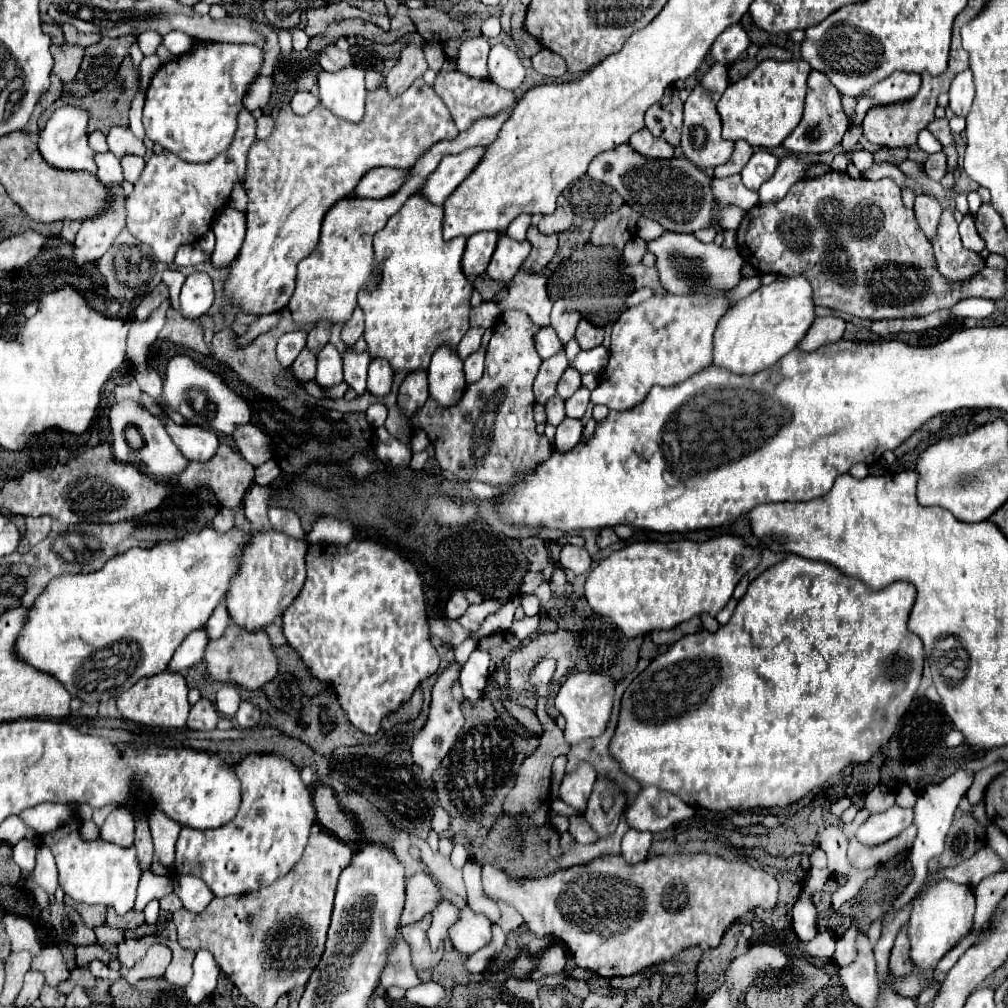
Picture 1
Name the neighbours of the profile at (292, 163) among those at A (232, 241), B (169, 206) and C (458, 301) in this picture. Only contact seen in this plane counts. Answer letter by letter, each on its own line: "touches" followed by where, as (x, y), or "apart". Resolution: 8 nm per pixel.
A: touches (242, 241)
B: touches (247, 162)
C: apart

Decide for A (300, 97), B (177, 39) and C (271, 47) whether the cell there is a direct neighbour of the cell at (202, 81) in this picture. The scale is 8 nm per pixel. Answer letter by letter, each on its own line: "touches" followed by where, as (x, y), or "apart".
A: apart
B: touches (186, 51)
C: touches (263, 61)

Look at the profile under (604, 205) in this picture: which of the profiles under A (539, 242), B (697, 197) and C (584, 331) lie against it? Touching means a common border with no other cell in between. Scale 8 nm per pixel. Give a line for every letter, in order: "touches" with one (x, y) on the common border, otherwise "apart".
A: apart
B: touches (607, 184)
C: apart

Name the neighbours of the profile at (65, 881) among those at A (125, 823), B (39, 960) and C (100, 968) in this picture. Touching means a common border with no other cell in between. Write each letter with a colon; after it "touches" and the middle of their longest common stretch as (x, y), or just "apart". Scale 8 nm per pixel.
A: touches (115, 844)
B: apart
C: apart

